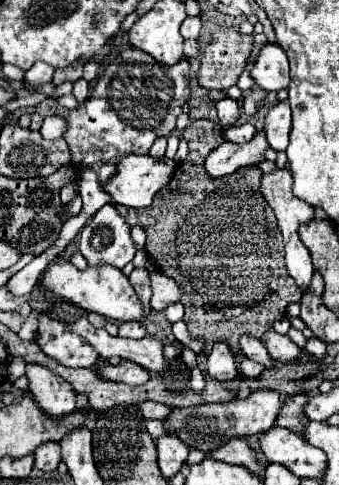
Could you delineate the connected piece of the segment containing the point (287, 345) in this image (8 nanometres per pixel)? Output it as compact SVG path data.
M267 330L261 336L261 342L269 350L271 358L277 362L295 362L303 352L289 336L281 336L275 330Z

